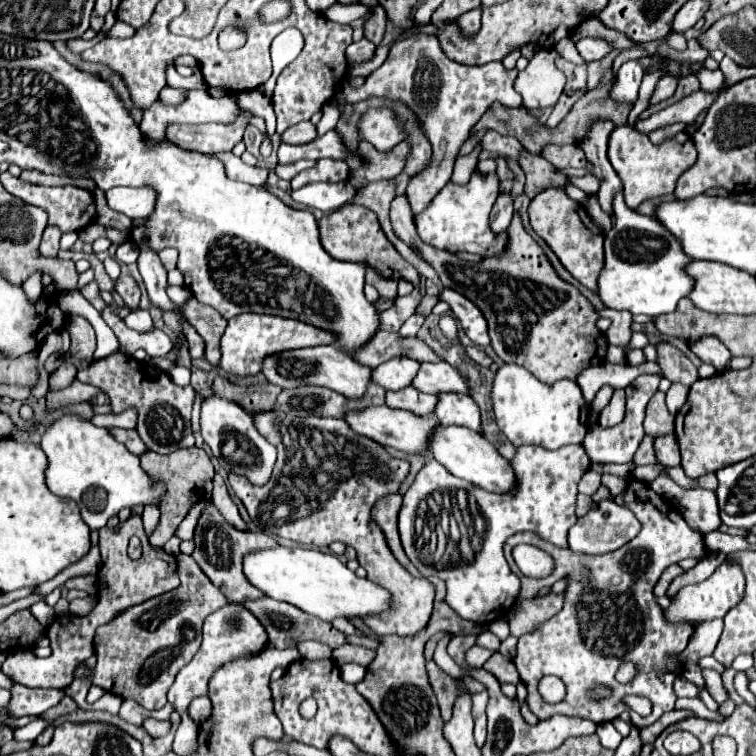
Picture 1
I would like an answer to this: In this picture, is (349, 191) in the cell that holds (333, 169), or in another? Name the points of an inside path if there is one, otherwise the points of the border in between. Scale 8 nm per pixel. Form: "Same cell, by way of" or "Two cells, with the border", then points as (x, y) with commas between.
Two cells, with the border (293, 190), (298, 190), (307, 184), (315, 182), (337, 183), (345, 182), (345, 180), (349, 179)

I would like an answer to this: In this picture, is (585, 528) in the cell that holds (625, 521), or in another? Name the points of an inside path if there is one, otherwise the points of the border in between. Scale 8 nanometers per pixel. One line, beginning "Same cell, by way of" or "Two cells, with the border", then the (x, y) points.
Same cell, by way of (606, 529)

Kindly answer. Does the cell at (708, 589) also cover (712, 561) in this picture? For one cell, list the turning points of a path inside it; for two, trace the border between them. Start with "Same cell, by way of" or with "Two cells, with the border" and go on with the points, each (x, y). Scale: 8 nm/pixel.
Two cells, with the border (671, 599), (674, 598), (681, 588), (707, 580), (717, 570), (717, 566), (720, 566), (723, 560), (727, 558)

